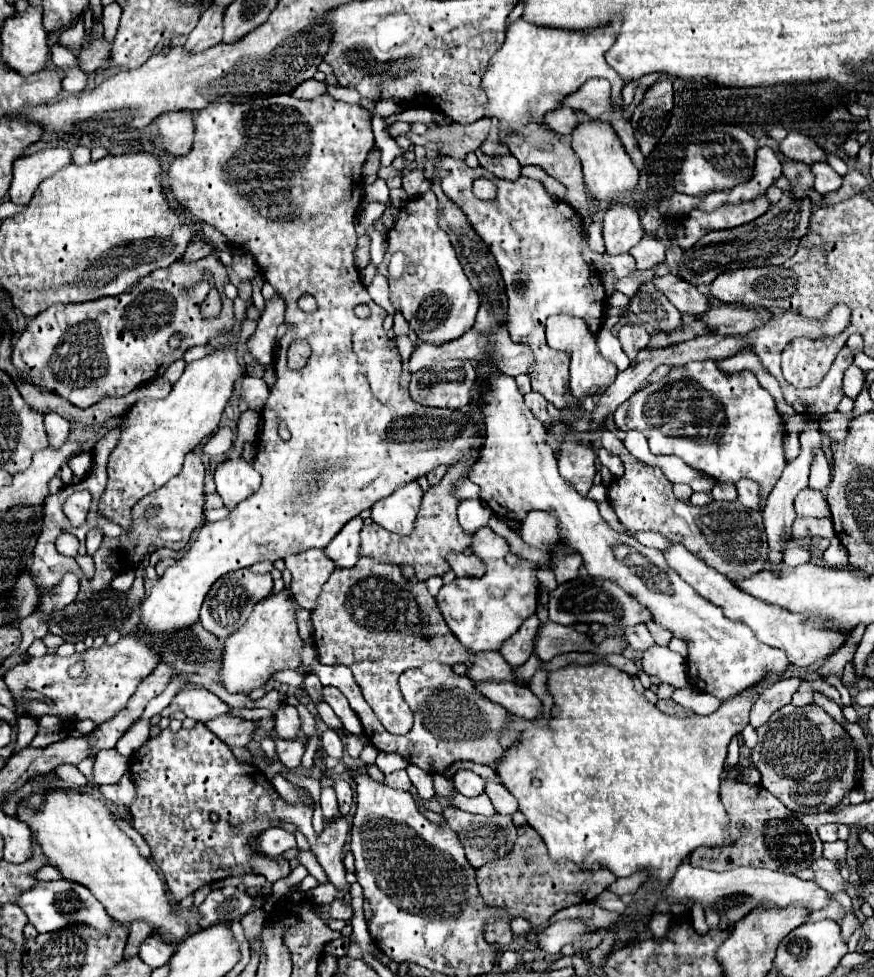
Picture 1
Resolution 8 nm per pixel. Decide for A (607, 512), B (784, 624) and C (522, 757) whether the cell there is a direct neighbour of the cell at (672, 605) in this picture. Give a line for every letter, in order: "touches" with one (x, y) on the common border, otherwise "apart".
A: touches (607, 521)
B: touches (722, 609)
C: touches (737, 695)

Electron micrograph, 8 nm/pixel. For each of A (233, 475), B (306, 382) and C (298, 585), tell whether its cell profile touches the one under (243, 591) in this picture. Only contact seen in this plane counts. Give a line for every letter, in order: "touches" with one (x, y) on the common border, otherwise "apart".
A: apart
B: touches (212, 586)
C: apart

